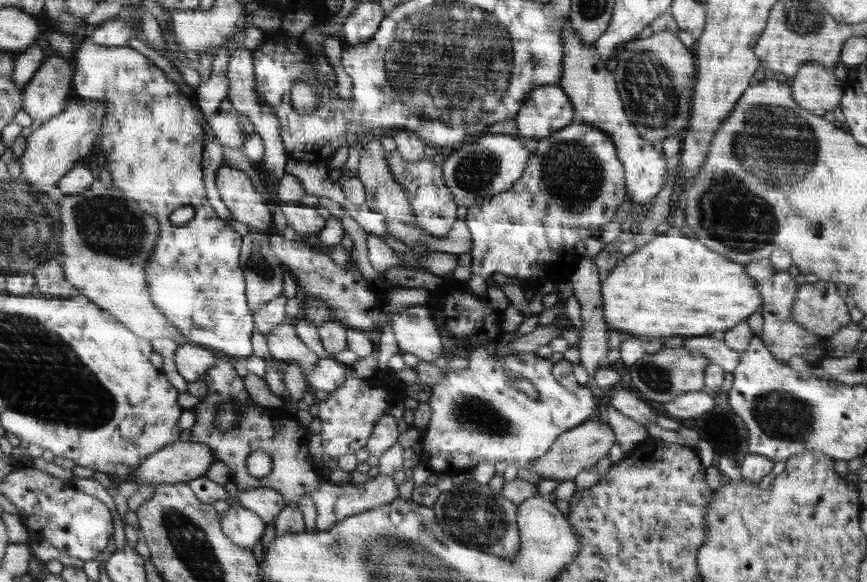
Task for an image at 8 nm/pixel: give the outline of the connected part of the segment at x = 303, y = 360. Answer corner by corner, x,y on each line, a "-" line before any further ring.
286,319
282,325
264,336
267,338
269,351
274,359
284,362
285,365
294,361
305,371
317,366
320,356
300,340
294,320

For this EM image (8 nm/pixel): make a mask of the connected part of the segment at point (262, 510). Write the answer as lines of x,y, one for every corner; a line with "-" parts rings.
268,487
251,488
238,492
238,502
232,505
240,505
255,512
265,523
270,523
276,515
287,506
287,500
274,489

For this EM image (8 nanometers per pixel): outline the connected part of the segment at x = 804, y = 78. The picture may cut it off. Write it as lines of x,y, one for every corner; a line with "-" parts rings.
805,64
796,71
796,76
788,80
792,83
796,104
816,116
834,110
843,98
845,86
838,78
828,74
822,64

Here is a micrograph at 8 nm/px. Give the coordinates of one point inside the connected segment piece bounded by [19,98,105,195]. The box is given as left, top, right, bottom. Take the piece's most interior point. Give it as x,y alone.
50,151

